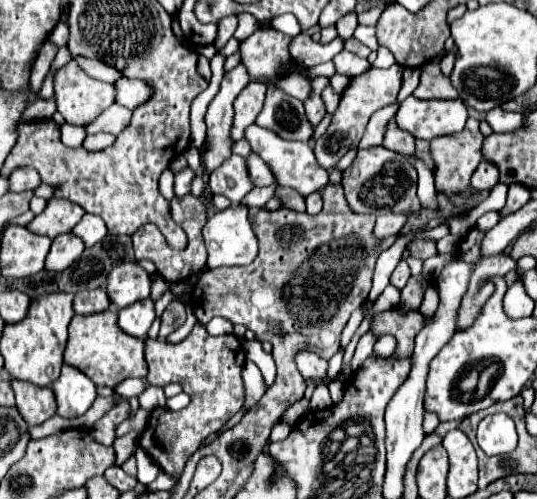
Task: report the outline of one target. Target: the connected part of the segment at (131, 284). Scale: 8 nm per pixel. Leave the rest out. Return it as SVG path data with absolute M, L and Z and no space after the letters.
M123 262L107 276L107 294L117 308L125 308L151 292L151 276L137 262Z

